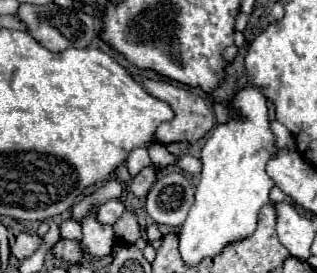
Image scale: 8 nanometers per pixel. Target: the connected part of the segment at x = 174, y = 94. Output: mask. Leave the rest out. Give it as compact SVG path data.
M136 76L136 80L138 80L152 96L168 102L168 104L172 106L172 110L176 112L174 120L164 122L164 124L158 126L156 138L154 138L156 142L160 142L160 144L170 144L170 142L188 140L188 142L192 144L192 142L198 142L204 134L208 134L208 132L212 130L212 126L214 126L214 110L212 110L212 108L208 106L208 102L202 100L198 94L194 94L194 92L190 92L190 90L186 90L186 88L178 88L178 86L174 86L174 84L166 82L166 80L158 80L158 82L156 82L156 80L146 80L146 78L138 78L138 76Z

